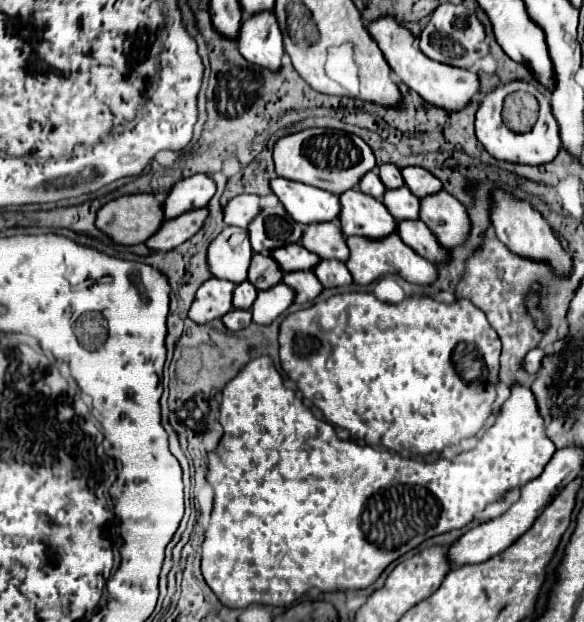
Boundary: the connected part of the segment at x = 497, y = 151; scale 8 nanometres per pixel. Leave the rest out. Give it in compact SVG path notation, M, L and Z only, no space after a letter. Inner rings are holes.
M511 81L503 87L497 87L493 89L491 93L487 93L481 103L479 103L479 109L477 109L477 115L475 115L475 133L477 133L477 139L483 143L483 147L495 157L495 159L503 159L503 161L513 161L513 163L527 163L527 165L541 165L541 163L549 163L557 157L559 149L561 149L561 139L559 139L559 125L551 113L551 103L549 99L539 93L531 83L525 83L525 81ZM519 89L525 89L525 91L531 91L537 99L539 99L539 119L537 123L527 131L527 133L515 133L511 131L503 121L501 121L501 103L505 99L505 95L513 93L513 91L519 91Z

